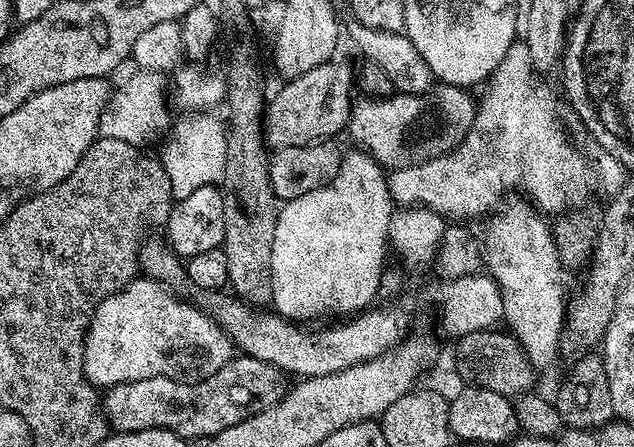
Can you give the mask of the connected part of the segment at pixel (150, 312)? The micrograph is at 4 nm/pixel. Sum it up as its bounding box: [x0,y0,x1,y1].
[85,275,231,387]

